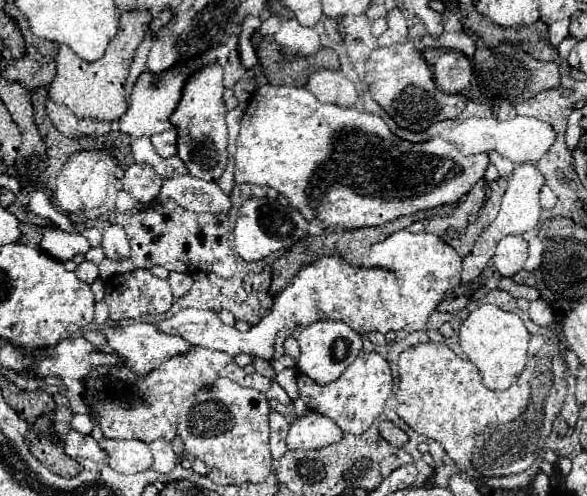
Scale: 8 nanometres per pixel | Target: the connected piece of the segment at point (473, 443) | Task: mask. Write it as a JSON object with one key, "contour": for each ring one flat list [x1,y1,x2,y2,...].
{"contour":[[487,295,477,301,471,300,464,309,456,313,452,313,451,314,452,319,451,320,449,319,449,322,446,322,449,323,449,325,453,327,453,331,455,331,455,333,453,333,453,351,451,351,451,349,449,349,447,345,443,345,443,343,431,343,431,341,429,341,429,343,421,343,421,345,413,345,413,347,405,349,405,351,403,351,401,355,399,355,399,359,397,359,397,373,399,373,399,389,397,389,397,393,395,393,395,403,397,403,397,415,399,415,399,417,401,417,401,419,403,419,403,421,405,421,405,423,407,423,407,425,409,425,409,427,413,429,413,431,417,431,419,435,423,435,423,437,429,437,429,439,435,439,435,441,439,441,439,443,443,445,445,453,447,453,447,455,451,457,451,461,453,461,453,463,455,463,455,465,457,465,457,467,459,467,459,469,461,469,463,473,467,473,469,477,475,477,475,479,479,479,479,477,493,477,493,475,513,475,513,473,521,473,521,471,525,471,527,467,531,467,531,465,535,463,535,459,537,459,537,457,541,455,541,449,543,449,543,443,545,443,547,435,551,433,551,427,553,427,553,419,555,419,555,417,557,417,557,413,561,411,561,405,563,405,563,399,565,399,565,393,567,393,567,377,569,377,569,369,567,369,567,365,565,365,563,357,561,357,561,355,559,355,557,351,553,351,553,341,549,341,549,339,547,339,547,337,543,337,543,335,533,335,533,337,531,337,531,343,529,343,529,357,527,357,527,367,525,367,525,371,523,371,523,373,519,375,517,383,515,383,513,387,505,389,505,391,491,391,491,389,487,389,487,387,485,387,485,385,481,383,481,377,479,377,479,369,477,369,477,367,475,367,475,365,473,365,473,363,471,363,471,361,467,359,467,355,463,353,463,349,461,349,461,343,459,343,459,331,461,331,461,325,463,325,463,321,465,321,465,319,467,319,467,317,469,317,469,315,471,315,471,313,473,313,473,311,475,311,477,307,481,307,481,305,493,305,493,303,483,303,483,299,485,299,485,297,487,297]]}

